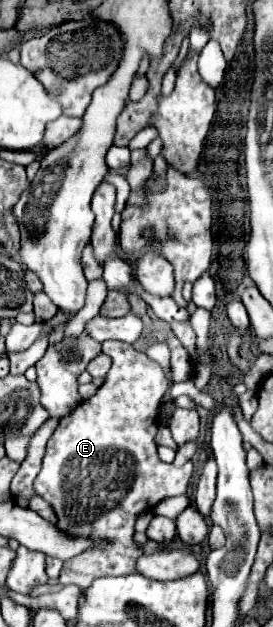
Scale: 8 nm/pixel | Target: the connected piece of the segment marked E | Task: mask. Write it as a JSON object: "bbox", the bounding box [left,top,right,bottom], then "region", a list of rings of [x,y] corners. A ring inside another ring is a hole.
{"bbox":[35,341,194,591],"region":[[[107,341],[107,343],[103,343],[103,353],[113,359],[113,365],[111,365],[111,369],[109,369],[109,373],[107,373],[105,383],[97,389],[97,393],[95,393],[91,399],[85,399],[83,403],[79,403],[71,415],[67,415],[67,417],[63,417],[63,419],[59,421],[59,427],[55,429],[55,433],[51,435],[51,439],[47,441],[47,453],[45,453],[45,459],[43,459],[43,469],[41,469],[41,473],[37,475],[37,479],[35,479],[35,493],[37,493],[39,497],[43,497],[43,499],[53,507],[53,511],[55,511],[55,515],[57,515],[57,519],[59,519],[59,521],[57,521],[59,531],[63,531],[65,535],[95,539],[95,545],[93,545],[91,549],[83,551],[83,553],[81,553],[79,557],[75,557],[75,559],[65,561],[65,563],[63,563],[63,569],[61,569],[61,575],[59,575],[59,583],[61,583],[61,585],[77,585],[81,591],[87,589],[87,587],[91,587],[91,583],[93,583],[97,577],[129,575],[129,573],[135,571],[135,561],[137,561],[137,557],[143,555],[143,553],[139,551],[139,545],[137,545],[135,539],[133,539],[137,517],[139,517],[143,511],[153,509],[159,501],[163,501],[163,499],[167,499],[167,497],[175,497],[175,495],[187,493],[187,485],[189,485],[194,469],[193,461],[189,461],[186,465],[183,465],[183,467],[175,467],[175,465],[163,463],[163,461],[157,457],[157,445],[155,445],[155,441],[153,441],[153,437],[155,437],[155,425],[157,425],[155,419],[157,419],[157,411],[159,411],[159,405],[161,405],[161,397],[165,395],[165,391],[167,391],[167,387],[169,387],[169,381],[167,381],[167,377],[165,377],[165,373],[163,373],[163,369],[161,369],[161,365],[155,363],[153,359],[149,359],[145,353],[135,351],[131,345],[121,343],[121,341]]]}

